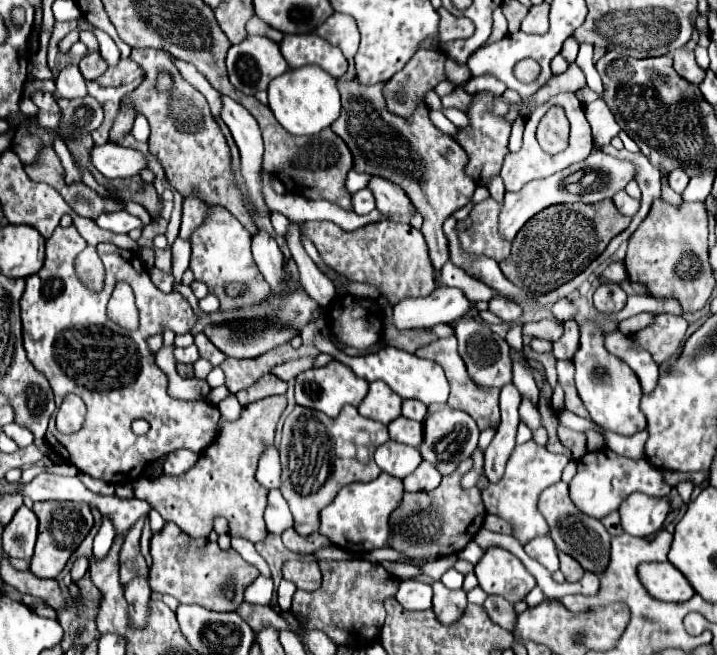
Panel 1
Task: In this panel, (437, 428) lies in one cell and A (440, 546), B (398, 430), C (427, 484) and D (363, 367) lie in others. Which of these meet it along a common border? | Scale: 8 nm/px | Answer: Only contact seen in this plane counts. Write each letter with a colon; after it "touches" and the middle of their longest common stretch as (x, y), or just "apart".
A: touches (457, 467)
B: touches (422, 436)
C: touches (434, 465)
D: touches (437, 402)

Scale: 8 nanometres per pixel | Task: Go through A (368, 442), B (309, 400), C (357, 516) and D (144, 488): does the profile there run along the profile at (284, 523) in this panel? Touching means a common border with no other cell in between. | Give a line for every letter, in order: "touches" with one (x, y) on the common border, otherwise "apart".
A: touches (288, 507)
B: apart
C: apart
D: touches (263, 513)

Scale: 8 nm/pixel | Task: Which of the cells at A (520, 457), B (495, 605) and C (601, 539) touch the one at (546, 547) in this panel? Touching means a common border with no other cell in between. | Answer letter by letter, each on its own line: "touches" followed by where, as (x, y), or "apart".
A: touches (535, 537)
B: apart
C: touches (553, 541)

